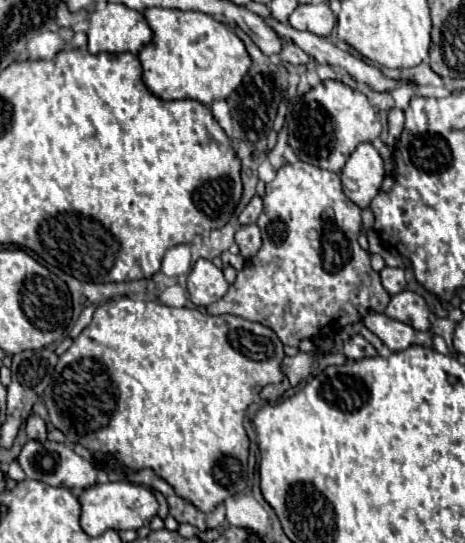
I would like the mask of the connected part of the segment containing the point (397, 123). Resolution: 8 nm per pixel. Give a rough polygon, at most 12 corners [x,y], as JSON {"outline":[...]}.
{"outline":[[389,111],[389,139],[397,141],[403,131],[403,111]]}

